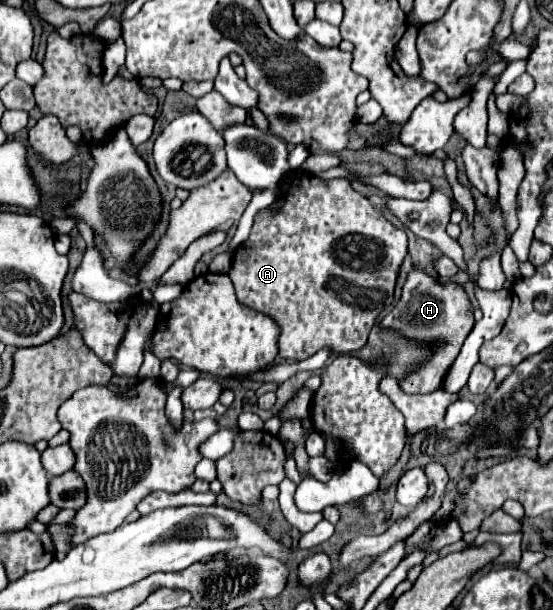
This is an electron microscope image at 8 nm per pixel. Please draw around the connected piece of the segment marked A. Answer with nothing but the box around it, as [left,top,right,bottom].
[229,172,407,360]

